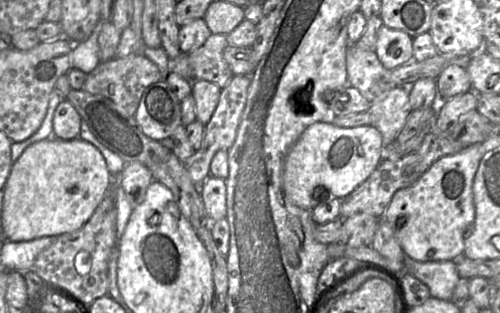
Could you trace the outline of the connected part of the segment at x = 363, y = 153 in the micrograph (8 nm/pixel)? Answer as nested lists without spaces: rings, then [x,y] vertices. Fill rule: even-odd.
[[[329,120],[310,125],[287,154],[282,175],[284,194],[294,205],[311,211],[331,194],[343,199],[361,185],[381,161],[381,133],[372,125],[352,128],[335,126]]]

